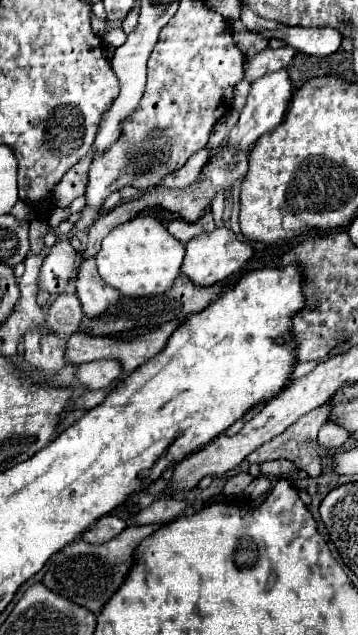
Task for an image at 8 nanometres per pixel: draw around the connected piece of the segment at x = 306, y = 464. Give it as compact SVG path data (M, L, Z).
M323 404L321 408L311 410L309 414L301 416L295 424L291 424L283 434L279 434L279 436L273 438L271 442L265 442L259 450L251 452L251 454L247 456L247 460L253 462L253 464L263 464L263 462L271 462L271 460L285 458L285 460L293 462L297 470L305 470L309 476L319 476L319 474L321 474L321 464L319 464L317 432L319 432L319 428L329 420L329 416L331 416L331 406L327 406L327 404Z

